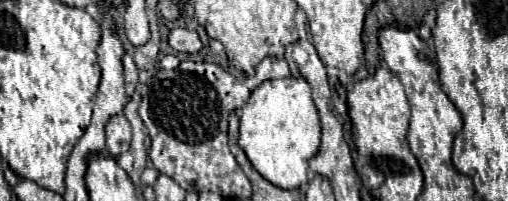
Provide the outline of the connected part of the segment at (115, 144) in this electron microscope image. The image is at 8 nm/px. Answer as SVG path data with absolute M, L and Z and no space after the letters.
M123 114L111 116L111 120L105 126L105 134L107 134L107 152L111 156L117 158L121 152L129 150L131 126L129 126L129 122L127 122L127 118Z

